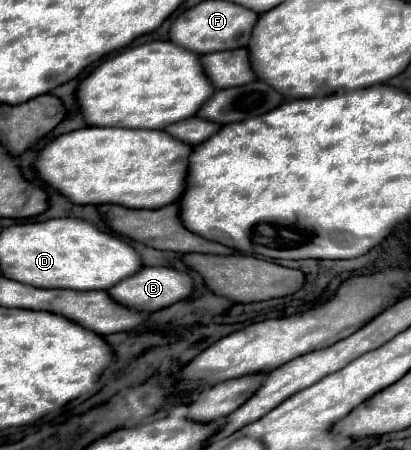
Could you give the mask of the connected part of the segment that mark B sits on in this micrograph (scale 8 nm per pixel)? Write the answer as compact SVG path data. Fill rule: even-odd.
M143 267L133 277L107 289L121 305L133 305L133 309L159 311L193 293L193 281L189 275L171 267Z

